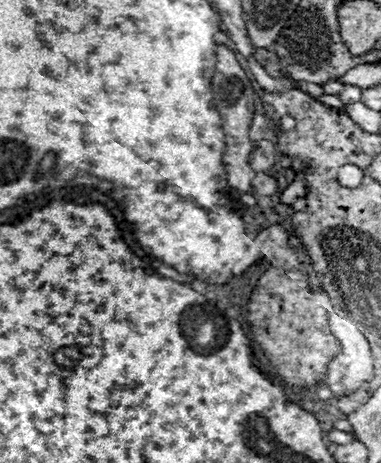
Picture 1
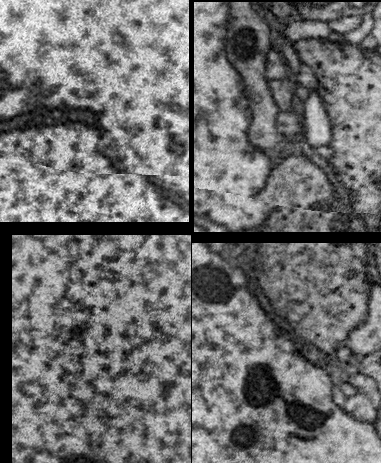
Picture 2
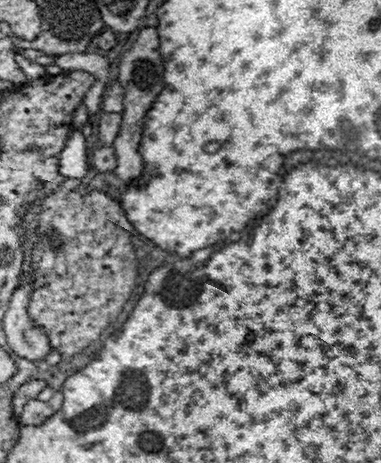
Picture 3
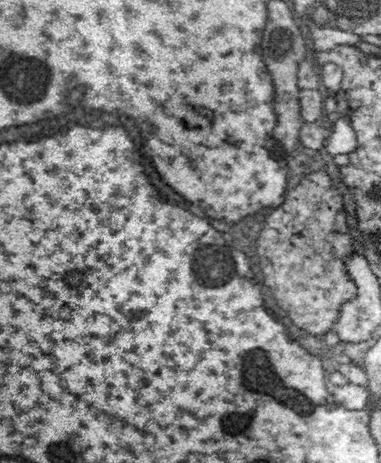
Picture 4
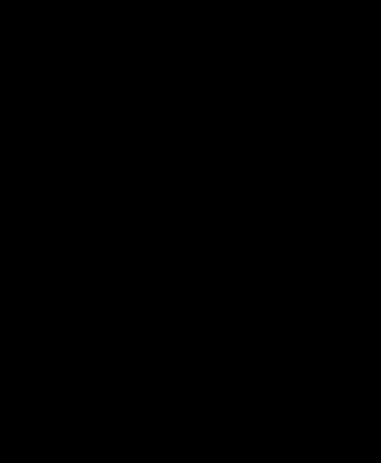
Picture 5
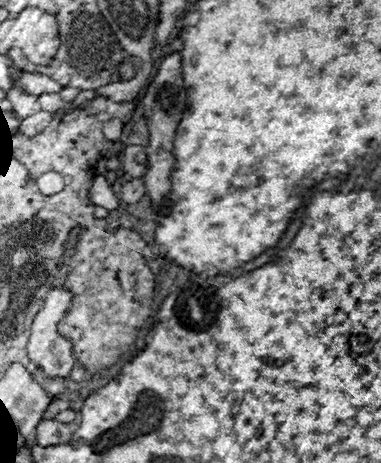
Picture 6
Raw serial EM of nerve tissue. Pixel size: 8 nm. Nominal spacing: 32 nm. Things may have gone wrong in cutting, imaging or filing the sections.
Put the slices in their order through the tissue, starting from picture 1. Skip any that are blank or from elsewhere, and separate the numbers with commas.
1, 6, 4, 3, 2

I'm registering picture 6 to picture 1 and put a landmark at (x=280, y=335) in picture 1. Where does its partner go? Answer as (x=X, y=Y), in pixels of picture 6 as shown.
(x=121, y=312)

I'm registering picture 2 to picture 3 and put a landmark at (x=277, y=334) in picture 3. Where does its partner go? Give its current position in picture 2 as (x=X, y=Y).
(x=127, y=322)

